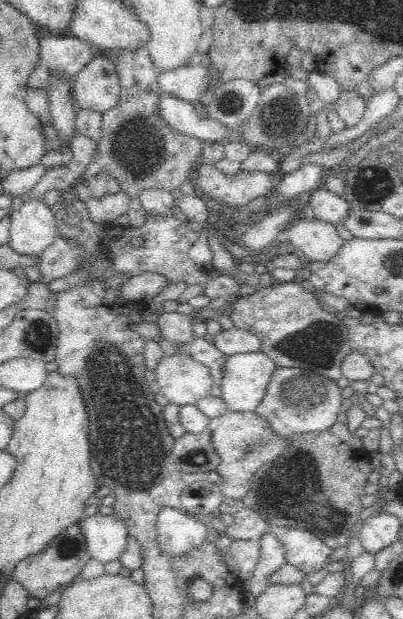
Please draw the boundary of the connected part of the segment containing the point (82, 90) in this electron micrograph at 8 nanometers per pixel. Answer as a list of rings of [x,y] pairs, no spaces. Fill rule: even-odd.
[[[96,54],[72,82],[72,97],[79,109],[104,113],[120,97],[120,80],[114,63],[107,55]]]

